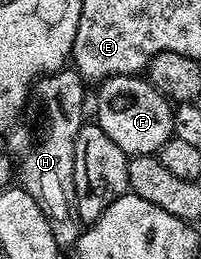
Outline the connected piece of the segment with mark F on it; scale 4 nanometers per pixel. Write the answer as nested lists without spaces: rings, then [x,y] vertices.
[[[114,75],[98,84],[94,122],[128,157],[155,155],[174,136],[175,107],[146,78],[139,75]]]

